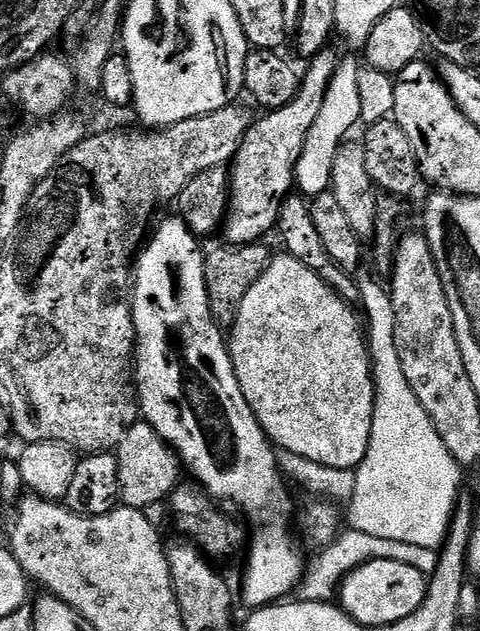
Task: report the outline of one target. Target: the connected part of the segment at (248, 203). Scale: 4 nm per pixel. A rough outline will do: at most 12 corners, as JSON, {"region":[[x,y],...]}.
{"region":[[341,57],[307,61],[300,90],[257,119],[230,165],[222,236],[265,239]]}

